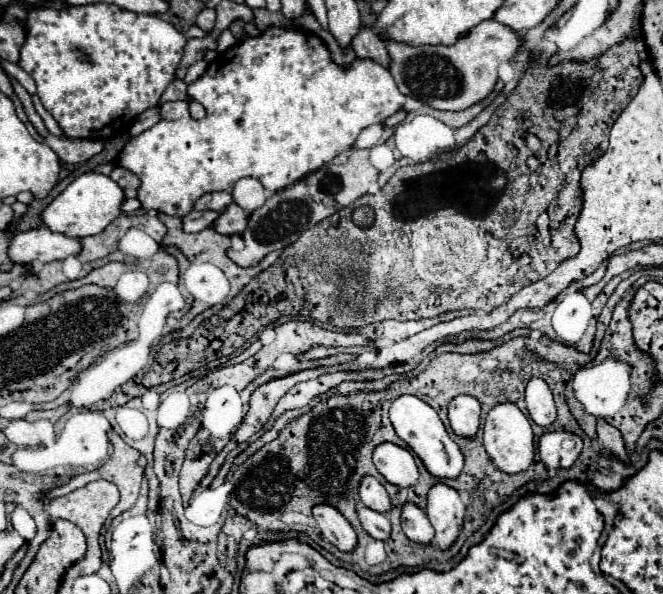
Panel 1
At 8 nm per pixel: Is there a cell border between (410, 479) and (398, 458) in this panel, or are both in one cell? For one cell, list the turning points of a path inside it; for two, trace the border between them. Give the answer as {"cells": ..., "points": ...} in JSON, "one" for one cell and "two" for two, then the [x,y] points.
{"cells":"one","points":[[400,469]]}

